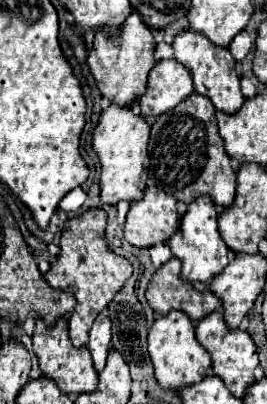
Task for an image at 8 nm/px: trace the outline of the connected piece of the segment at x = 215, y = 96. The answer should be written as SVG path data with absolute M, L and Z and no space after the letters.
M194 30L180 32L174 38L172 46L174 46L176 62L186 66L192 74L194 92L200 94L200 96L206 96L214 104L216 110L226 112L226 114L236 114L236 110L240 110L240 106L244 104L244 96L240 92L240 76L238 76L236 62L230 54L230 50L214 46L206 36L198 34Z

